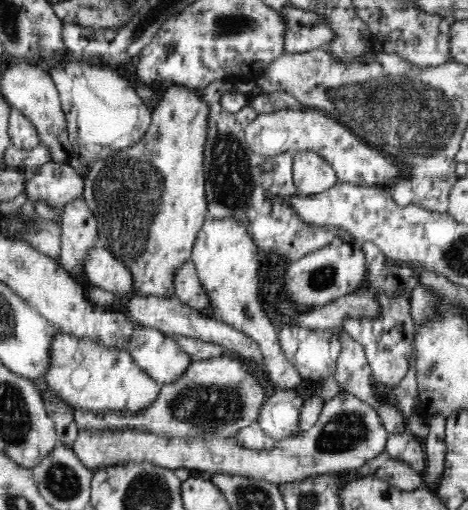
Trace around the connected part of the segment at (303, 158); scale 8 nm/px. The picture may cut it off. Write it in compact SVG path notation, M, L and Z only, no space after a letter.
M314 151L294 154L292 176L297 193L303 196L322 193L338 183L334 167Z

